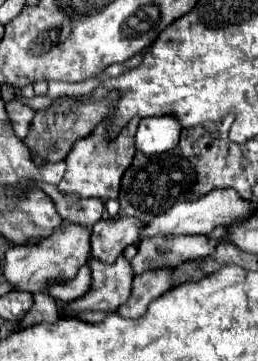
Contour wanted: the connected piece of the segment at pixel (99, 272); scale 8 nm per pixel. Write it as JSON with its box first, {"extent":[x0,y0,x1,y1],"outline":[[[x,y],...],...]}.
{"extent":[67,254,133,312],"outline":[[[121,254],[113,264],[105,264],[97,258],[89,262],[93,274],[93,286],[83,300],[73,300],[67,304],[71,310],[103,310],[115,312],[121,304],[127,302],[129,292],[133,288],[133,266]]]}

